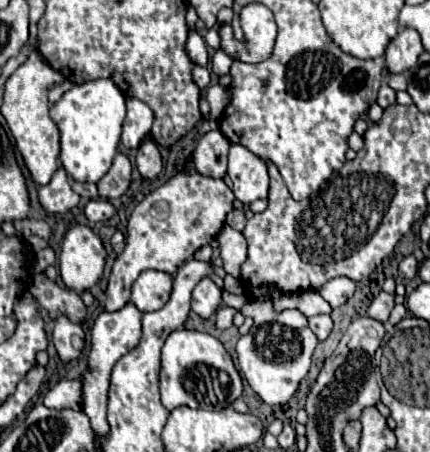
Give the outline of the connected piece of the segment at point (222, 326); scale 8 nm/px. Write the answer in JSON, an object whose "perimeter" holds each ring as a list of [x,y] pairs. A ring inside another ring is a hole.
{"perimeter":[[[224,306],[224,308],[218,312],[216,328],[218,328],[218,330],[226,330],[226,328],[230,328],[230,326],[232,326],[232,316],[234,316],[234,314],[236,314],[236,310],[234,310],[234,308]]]}

